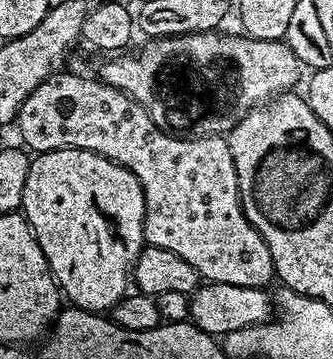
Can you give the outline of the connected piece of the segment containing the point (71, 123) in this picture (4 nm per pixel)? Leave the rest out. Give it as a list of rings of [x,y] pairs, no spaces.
[[[60,71],[54,73],[49,79],[45,79],[45,83],[41,83],[41,87],[37,87],[29,99],[25,99],[25,103],[21,103],[19,115],[17,118],[17,126],[19,125],[19,137],[24,146],[32,154],[38,155],[48,153],[54,149],[84,149],[90,153],[101,155],[105,159],[109,159],[113,163],[117,163],[121,167],[125,167],[137,179],[137,183],[141,183],[141,191],[145,199],[145,223],[143,224],[143,239],[147,245],[153,247],[165,247],[165,251],[173,251],[173,255],[181,255],[181,259],[185,259],[185,263],[189,263],[189,267],[193,267],[198,271],[200,278],[207,283],[225,283],[233,287],[253,287],[261,289],[270,286],[270,281],[275,277],[275,268],[273,267],[273,259],[269,255],[269,247],[265,243],[265,239],[261,239],[261,235],[249,223],[249,219],[245,215],[245,211],[241,207],[241,199],[239,198],[239,188],[237,187],[237,167],[233,167],[233,155],[231,149],[227,145],[226,136],[218,137],[193,137],[190,135],[172,135],[166,133],[164,129],[159,129],[157,123],[153,123],[153,119],[149,119],[149,115],[145,111],[145,107],[132,99],[129,94],[117,91],[117,87],[107,85],[104,81],[96,79],[94,76],[82,77],[79,73],[67,73],[68,71]]]

